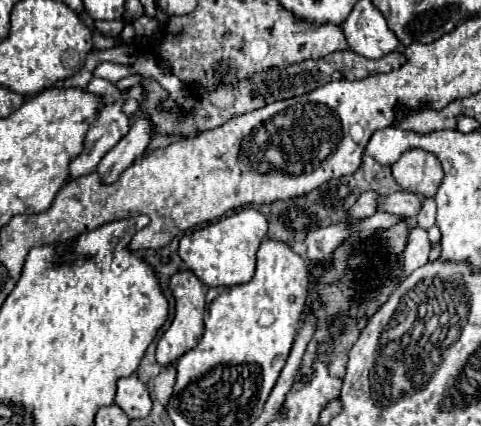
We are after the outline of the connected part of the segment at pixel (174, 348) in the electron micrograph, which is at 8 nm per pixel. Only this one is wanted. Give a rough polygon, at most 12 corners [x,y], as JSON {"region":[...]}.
{"region":[[190,270],[170,280],[176,312],[156,346],[162,366],[204,334],[206,286]]}

